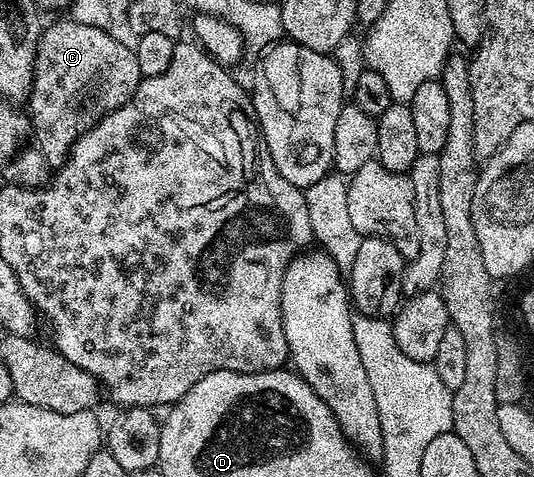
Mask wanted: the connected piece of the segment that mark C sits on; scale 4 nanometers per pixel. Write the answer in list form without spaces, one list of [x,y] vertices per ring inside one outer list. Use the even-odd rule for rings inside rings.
[[[70,18],[59,20],[51,26],[46,25],[42,29],[38,42],[34,78],[27,97],[27,110],[33,125],[34,141],[48,165],[55,170],[61,167],[66,162],[77,137],[97,123],[105,114],[122,107],[131,100],[131,96],[142,84],[143,79],[139,72],[136,51],[120,44],[107,30],[86,26]],[[95,88],[97,90],[95,95],[87,94]]]

